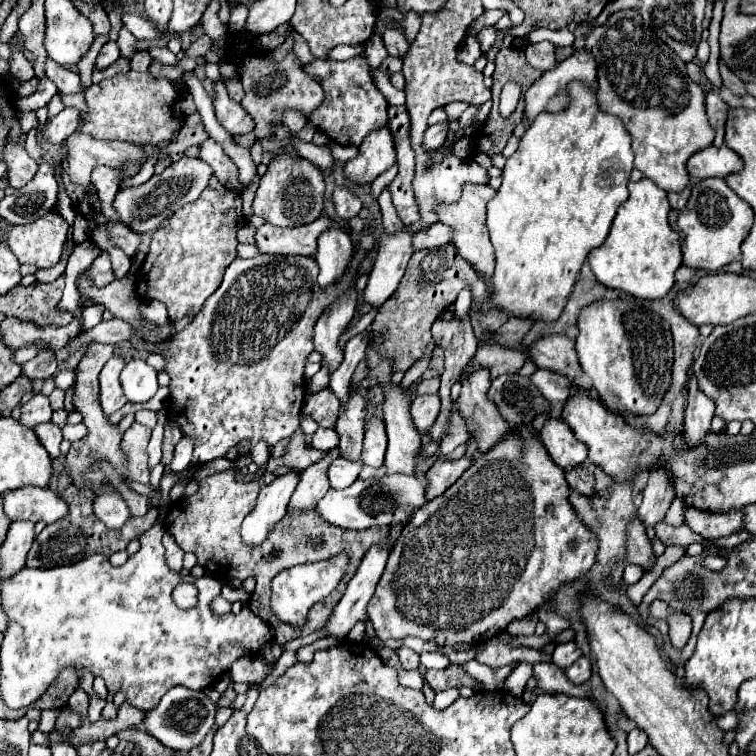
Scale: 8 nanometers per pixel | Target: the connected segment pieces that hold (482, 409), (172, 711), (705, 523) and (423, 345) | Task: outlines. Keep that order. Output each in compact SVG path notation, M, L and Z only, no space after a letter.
M474 369L472 375L462 381L462 393L456 399L456 407L466 417L470 435L476 437L480 445L478 453L484 453L490 447L494 447L502 439L502 435L506 435L512 429L512 425L500 417L498 409L486 397L488 387L488 371Z
M180 685L180 687L172 687L154 709L144 713L144 721L140 729L156 737L164 747L178 753L188 753L194 747L198 747L202 739L208 735L208 731L214 725L214 715L216 715L216 705L208 699L204 691L192 691Z
M684 507L684 517L686 525L694 533L710 541L744 531L744 511L730 511L728 515L710 515L710 511L694 511L694 507Z
M452 243L435 252L423 249L412 255L398 289L380 307L380 313L372 323L374 347L394 361L394 371L406 371L416 359L432 355L430 327L436 317L440 317L456 301L462 289L472 291L474 305L482 305L490 299L490 289L484 279L480 279L478 273L460 257Z

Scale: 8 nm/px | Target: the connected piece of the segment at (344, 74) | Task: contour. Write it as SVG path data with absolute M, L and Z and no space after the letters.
M362 55L352 57L348 61L332 61L332 59L314 59L306 65L306 73L318 79L318 83L326 91L324 103L308 115L308 119L322 129L330 141L340 145L360 145L362 139L372 131L388 125L388 103L384 95L376 89L374 79L370 75L370 67Z

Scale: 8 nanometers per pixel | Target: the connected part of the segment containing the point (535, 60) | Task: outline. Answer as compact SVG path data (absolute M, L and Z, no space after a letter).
M540 41L540 43L532 43L524 49L526 53L526 61L528 65L532 65L534 69L540 69L540 71L546 71L546 69L552 69L556 65L556 59L554 59L554 45L550 41Z

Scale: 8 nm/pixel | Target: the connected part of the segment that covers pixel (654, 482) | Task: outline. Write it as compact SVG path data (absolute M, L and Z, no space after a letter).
M656 467L650 473L646 489L642 491L642 505L638 509L638 517L644 527L654 527L658 521L662 521L674 497L676 495L668 473L664 471L664 467Z

